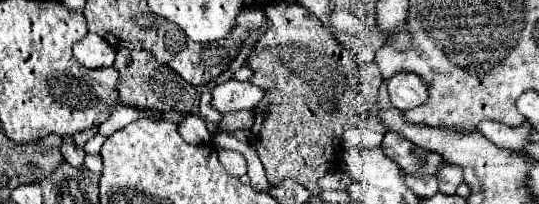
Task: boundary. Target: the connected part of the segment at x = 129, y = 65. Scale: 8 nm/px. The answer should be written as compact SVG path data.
M120 49L116 53L114 69L118 71L118 95L120 101L128 107L138 109L156 109L156 111L184 111L188 113L196 99L196 87L182 81L178 73L174 73L168 65L154 63L150 53L134 51L134 49Z

